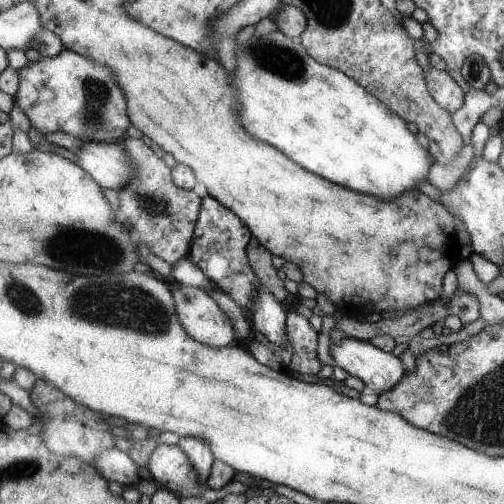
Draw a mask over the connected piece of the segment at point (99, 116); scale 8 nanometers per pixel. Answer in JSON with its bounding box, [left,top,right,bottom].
[15,50,131,144]

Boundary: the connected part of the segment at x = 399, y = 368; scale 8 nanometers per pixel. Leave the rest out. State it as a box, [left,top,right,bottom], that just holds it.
[330,338,406,396]

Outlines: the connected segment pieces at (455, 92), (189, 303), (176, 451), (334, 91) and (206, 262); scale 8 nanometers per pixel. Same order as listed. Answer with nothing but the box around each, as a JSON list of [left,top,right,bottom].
[[426,67,465,113],[170,282,237,348],[146,445,208,500],[230,30,432,202],[189,195,261,312]]

